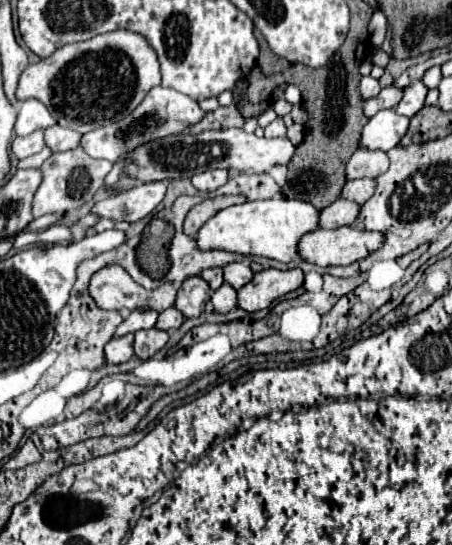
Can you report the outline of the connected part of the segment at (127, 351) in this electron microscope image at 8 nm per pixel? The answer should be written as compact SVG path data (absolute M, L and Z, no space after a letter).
M128 333L124 337L114 337L104 347L106 361L108 363L126 363L134 355L134 333Z

